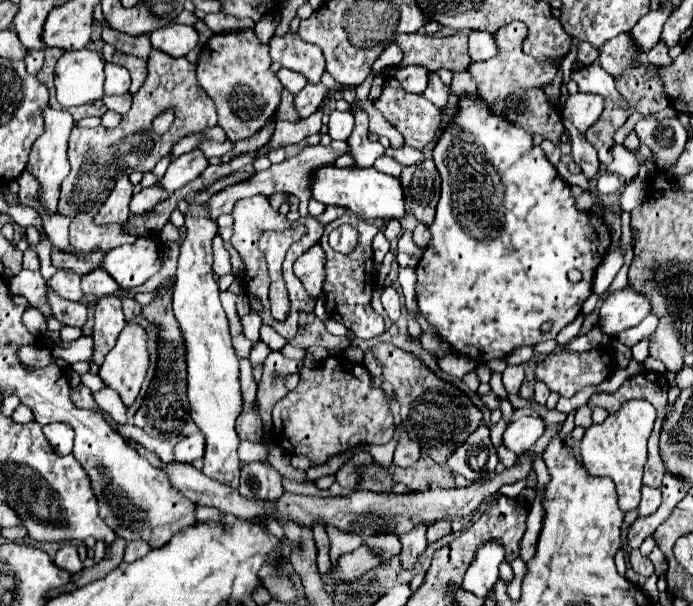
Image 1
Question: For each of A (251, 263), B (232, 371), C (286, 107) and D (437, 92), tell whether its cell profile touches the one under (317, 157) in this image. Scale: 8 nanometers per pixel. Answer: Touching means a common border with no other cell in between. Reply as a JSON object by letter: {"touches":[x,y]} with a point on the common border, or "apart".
{"A":{"touches":[247,197]},"B":{"touches":[208,213]},"C":"apart","D":"apart"}

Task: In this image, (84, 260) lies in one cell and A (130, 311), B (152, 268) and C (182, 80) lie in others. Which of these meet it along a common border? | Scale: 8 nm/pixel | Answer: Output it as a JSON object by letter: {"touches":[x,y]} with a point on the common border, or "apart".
{"A":"apart","B":{"touches":[102,259]},"C":{"touches":[89,251]}}

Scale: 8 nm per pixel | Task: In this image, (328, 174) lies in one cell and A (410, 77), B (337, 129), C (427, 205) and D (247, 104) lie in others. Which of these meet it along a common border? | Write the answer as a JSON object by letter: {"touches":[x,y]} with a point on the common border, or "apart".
{"A":"apart","B":"apart","C":{"touches":[403,194]},"D":"apart"}

